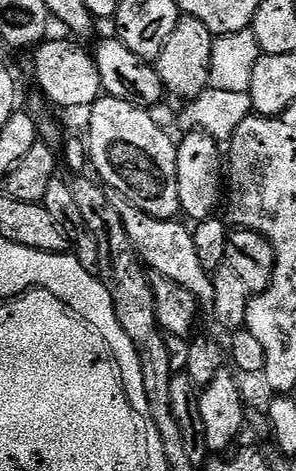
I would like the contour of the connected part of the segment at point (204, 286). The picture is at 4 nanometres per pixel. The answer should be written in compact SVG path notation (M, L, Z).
M119 196L113 197L112 203L126 228L126 236L130 236L132 246L140 255L141 263L151 273L166 276L174 280L174 284L182 284L182 288L186 288L186 292L193 294L201 304L214 302L213 275L204 267L202 260L198 260L198 248L194 248L194 236L189 227L184 227L180 220L150 216Z

